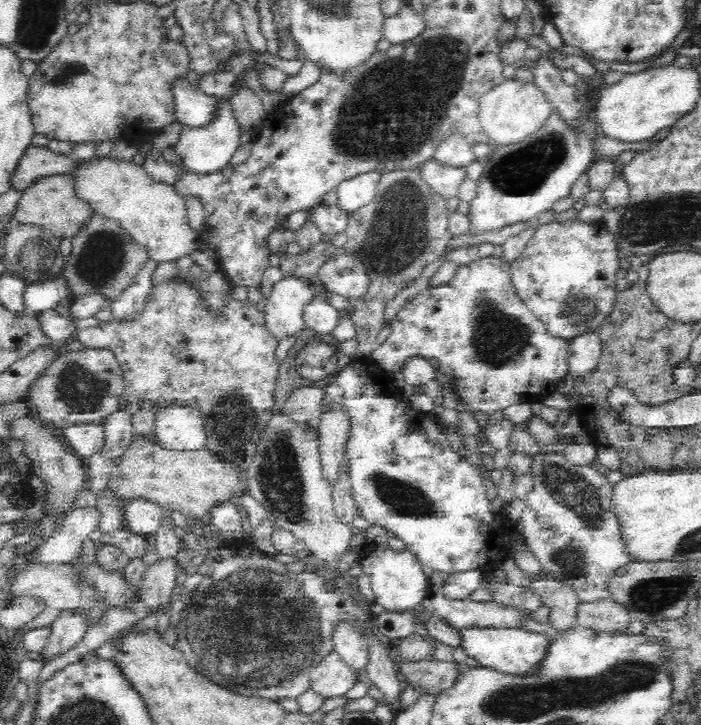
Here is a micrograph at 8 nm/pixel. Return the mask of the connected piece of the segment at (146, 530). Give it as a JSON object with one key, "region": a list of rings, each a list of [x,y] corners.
{"region":[[[138,497],[126,501],[123,509],[125,527],[137,535],[153,535],[159,527],[160,505]]]}

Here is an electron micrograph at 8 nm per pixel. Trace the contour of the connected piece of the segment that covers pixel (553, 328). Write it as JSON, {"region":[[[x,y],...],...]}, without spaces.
{"region":[[[552,220],[538,225],[532,238],[515,262],[509,264],[509,277],[516,296],[544,324],[548,335],[571,341],[589,333],[598,333],[612,317],[616,308],[616,272],[625,266],[620,260],[615,236],[603,222]]]}

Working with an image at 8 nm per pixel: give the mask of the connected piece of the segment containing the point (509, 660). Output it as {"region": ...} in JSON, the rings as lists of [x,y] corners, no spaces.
{"region":[[[470,628],[462,630],[463,649],[474,660],[480,663],[481,668],[492,670],[506,677],[528,679],[543,672],[543,665],[551,652],[552,642],[557,634],[548,629],[546,632],[532,632],[516,628]]]}

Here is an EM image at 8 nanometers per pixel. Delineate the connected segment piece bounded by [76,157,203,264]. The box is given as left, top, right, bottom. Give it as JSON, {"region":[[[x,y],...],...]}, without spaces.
{"region":[[[103,158],[88,165],[88,161],[78,164],[80,170],[76,174],[77,194],[102,217],[116,220],[126,230],[127,234],[138,244],[143,245],[147,256],[158,264],[164,262],[181,263],[192,260],[192,256],[203,246],[202,231],[194,228],[188,218],[188,208],[183,196],[177,192],[177,186],[155,182],[143,170],[143,167],[133,162],[112,162]]]}

